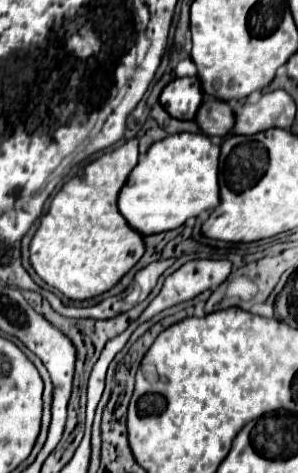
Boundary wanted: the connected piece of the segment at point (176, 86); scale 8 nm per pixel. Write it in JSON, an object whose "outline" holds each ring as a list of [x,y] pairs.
{"outline":[[[196,76],[174,78],[160,94],[160,104],[178,120],[194,120],[202,104],[202,86]]]}

